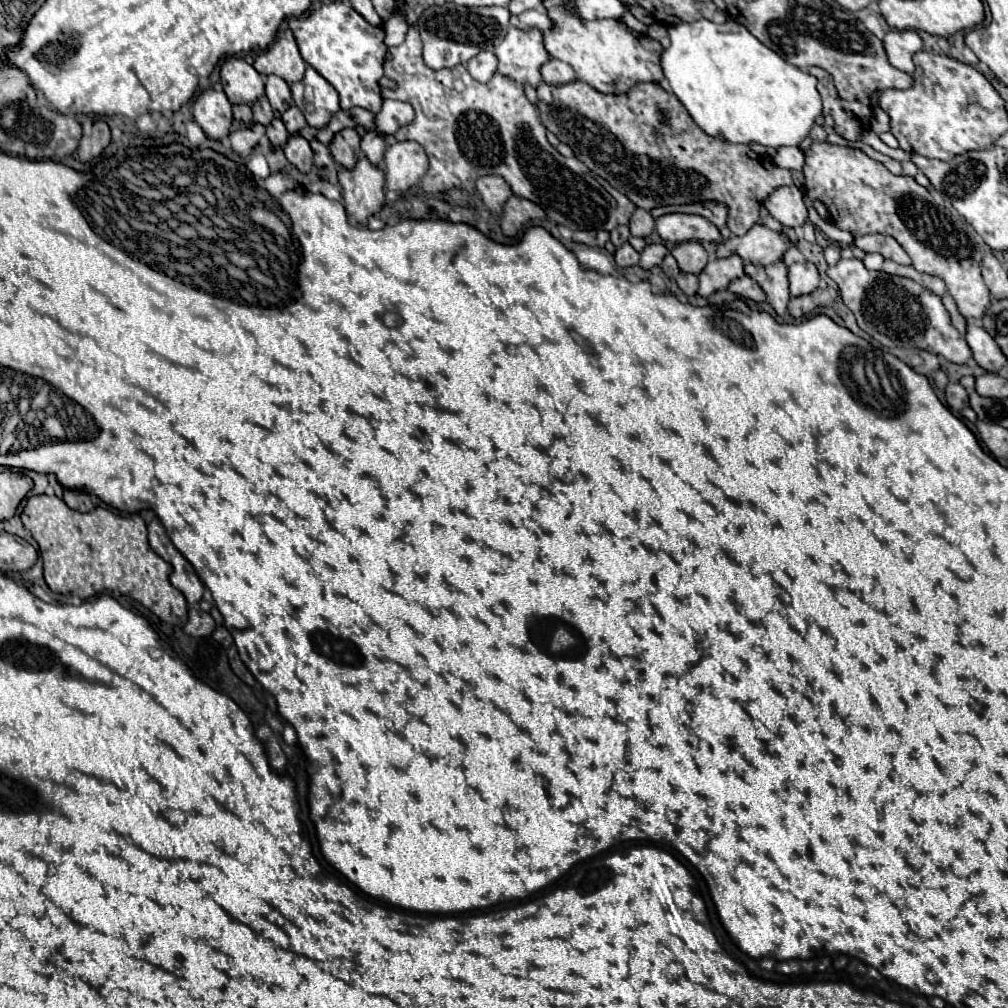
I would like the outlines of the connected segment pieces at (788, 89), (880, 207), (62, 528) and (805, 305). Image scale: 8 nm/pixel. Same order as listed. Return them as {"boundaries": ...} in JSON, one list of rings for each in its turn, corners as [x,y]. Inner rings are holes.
{"boundaries":[[[[699,18],[695,22],[681,22],[669,26],[669,48],[663,50],[661,66],[671,84],[671,90],[687,108],[697,126],[713,138],[731,144],[761,144],[761,146],[799,146],[809,136],[815,118],[821,114],[821,96],[815,88],[817,80],[783,60],[777,52],[761,44],[745,26],[735,20],[715,24]]],[[[827,142],[811,144],[811,148],[805,152],[803,174],[805,174],[805,196],[811,202],[815,200],[823,202],[829,210],[829,220],[835,226],[851,232],[853,236],[865,236],[865,234],[875,234],[875,232],[893,236],[903,246],[903,250],[909,254],[909,258],[913,260],[913,266],[919,272],[939,276],[947,284],[947,292],[955,298],[957,308],[965,318],[983,316],[983,312],[987,310],[991,302],[991,294],[987,292],[987,286],[983,284],[983,278],[981,278],[981,256],[983,254],[977,248],[977,234],[953,208],[947,208],[935,192],[919,186],[915,178],[911,176],[891,174],[881,162],[871,160],[859,148],[837,146],[837,144],[827,144]]],[[[31,496],[21,512],[21,522],[39,544],[43,574],[51,592],[79,592],[81,596],[83,576],[97,592],[119,590],[173,626],[187,622],[187,600],[169,582],[171,566],[149,548],[147,526],[139,514],[121,516],[105,508],[79,514],[55,496]]],[[[807,294],[807,296],[791,298],[791,302],[789,302],[789,312],[791,312],[795,318],[801,318],[803,312],[809,314],[809,294]],[[799,314],[801,314],[801,316],[799,316]]]]}

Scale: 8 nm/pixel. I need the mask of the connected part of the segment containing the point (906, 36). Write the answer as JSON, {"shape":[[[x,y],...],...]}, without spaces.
{"shape":[[[889,30],[883,38],[883,48],[891,66],[911,74],[915,70],[911,56],[923,50],[923,40],[915,30]]]}

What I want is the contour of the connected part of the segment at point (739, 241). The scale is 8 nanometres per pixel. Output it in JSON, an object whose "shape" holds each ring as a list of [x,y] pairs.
{"shape":[[[755,224],[747,234],[733,236],[733,238],[725,240],[719,246],[717,256],[739,254],[745,262],[771,266],[775,262],[781,262],[791,246],[793,244],[791,244],[791,238],[787,234]]]}

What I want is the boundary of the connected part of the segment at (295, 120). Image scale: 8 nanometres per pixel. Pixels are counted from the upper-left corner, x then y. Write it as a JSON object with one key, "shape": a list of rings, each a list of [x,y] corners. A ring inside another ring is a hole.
{"shape":[[[291,104],[291,106],[281,114],[281,120],[283,120],[285,128],[289,130],[289,134],[295,134],[295,132],[299,132],[299,130],[305,126],[305,116],[303,116],[303,112],[301,112],[295,104]]]}

